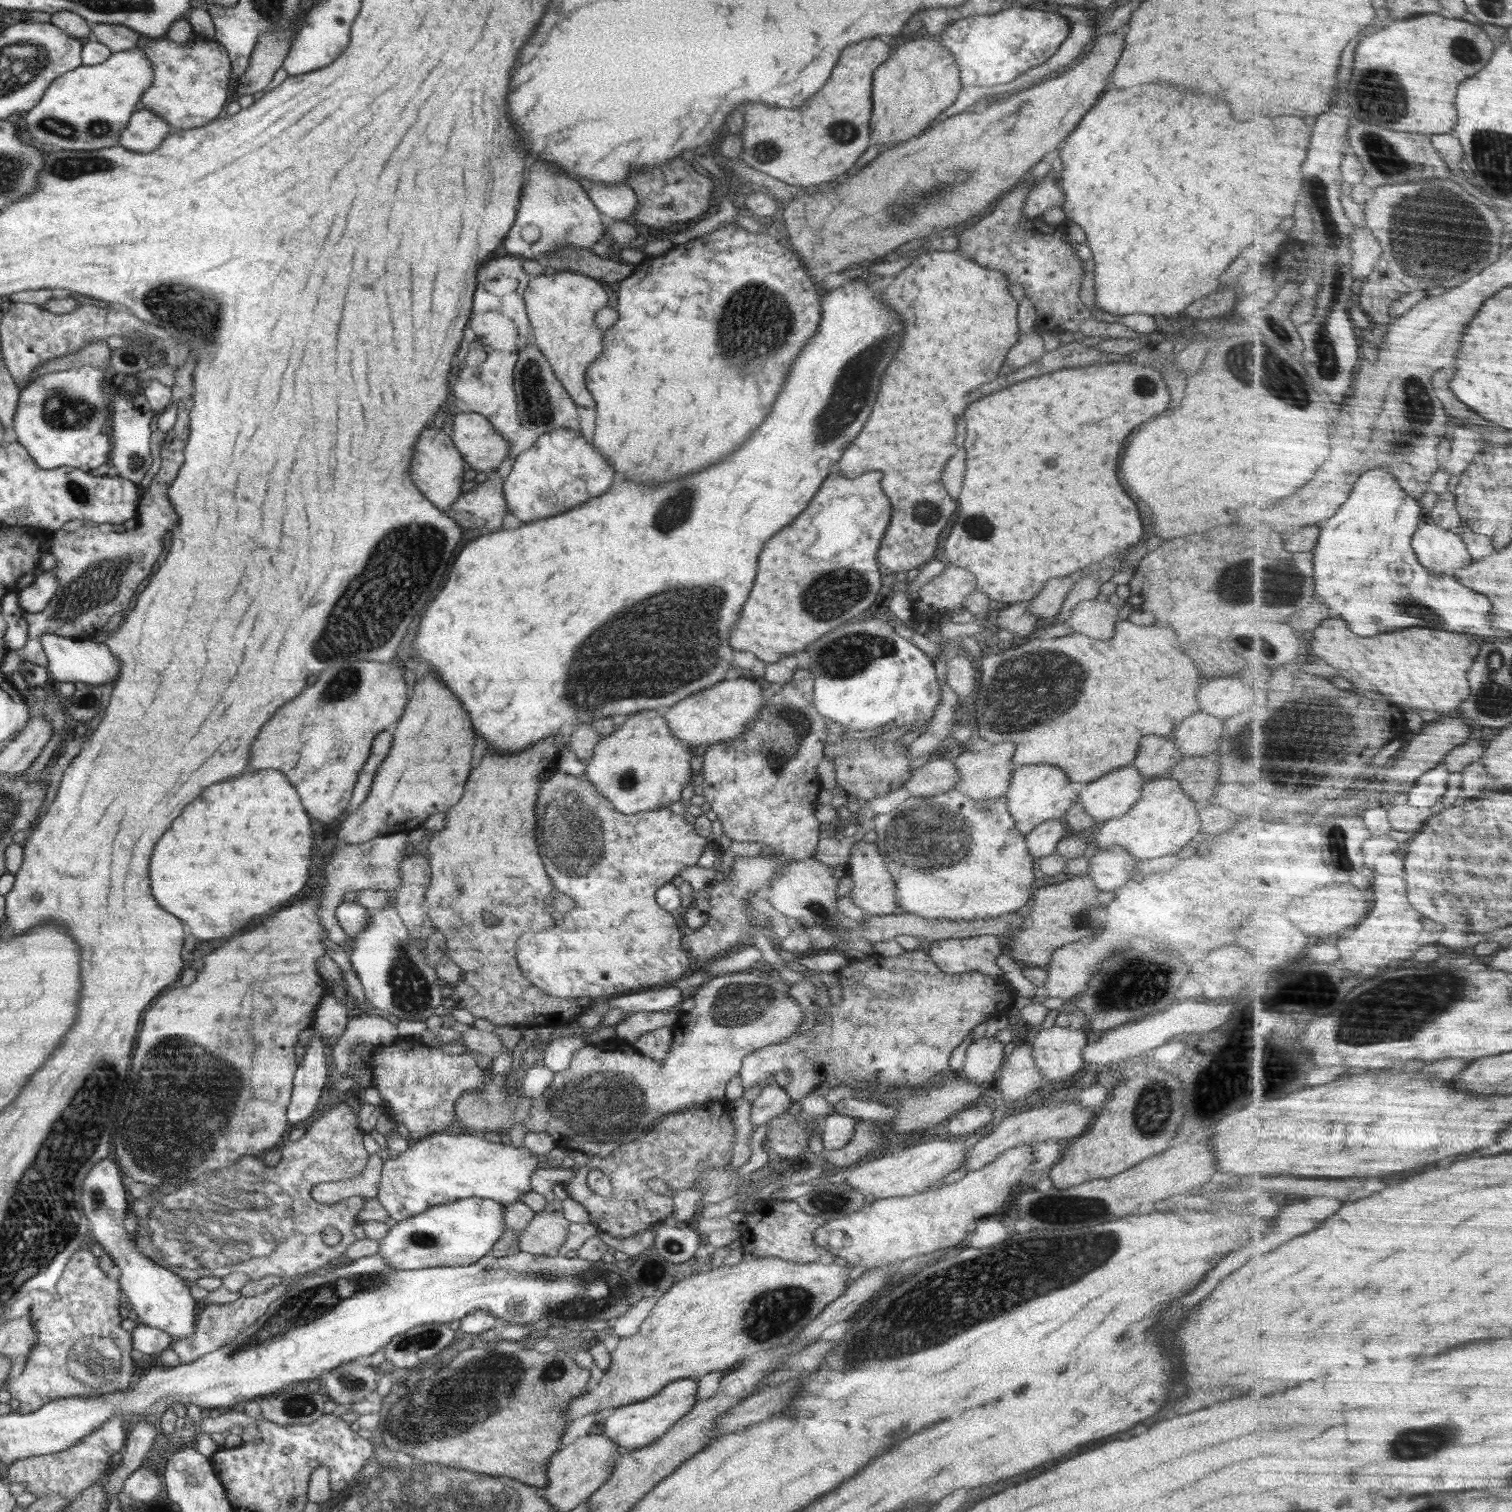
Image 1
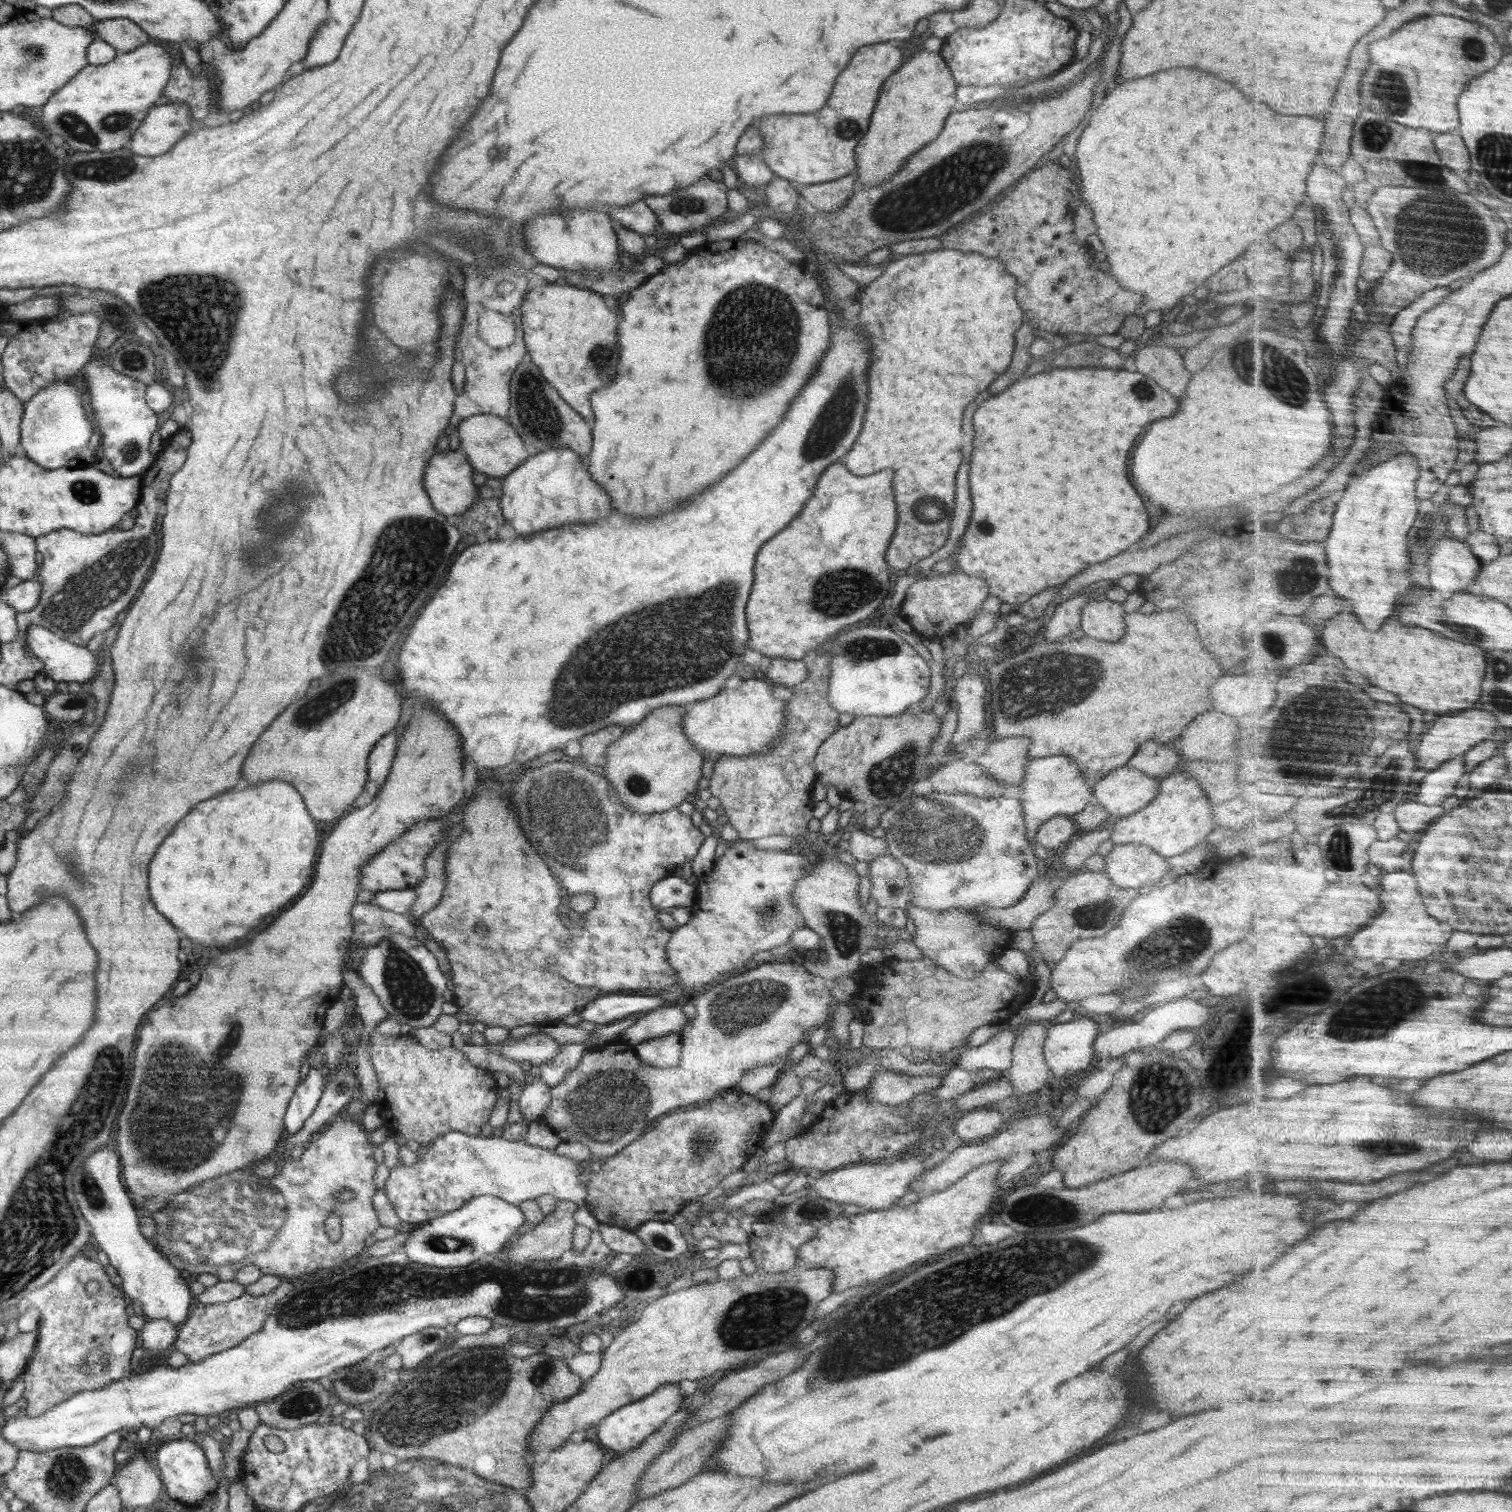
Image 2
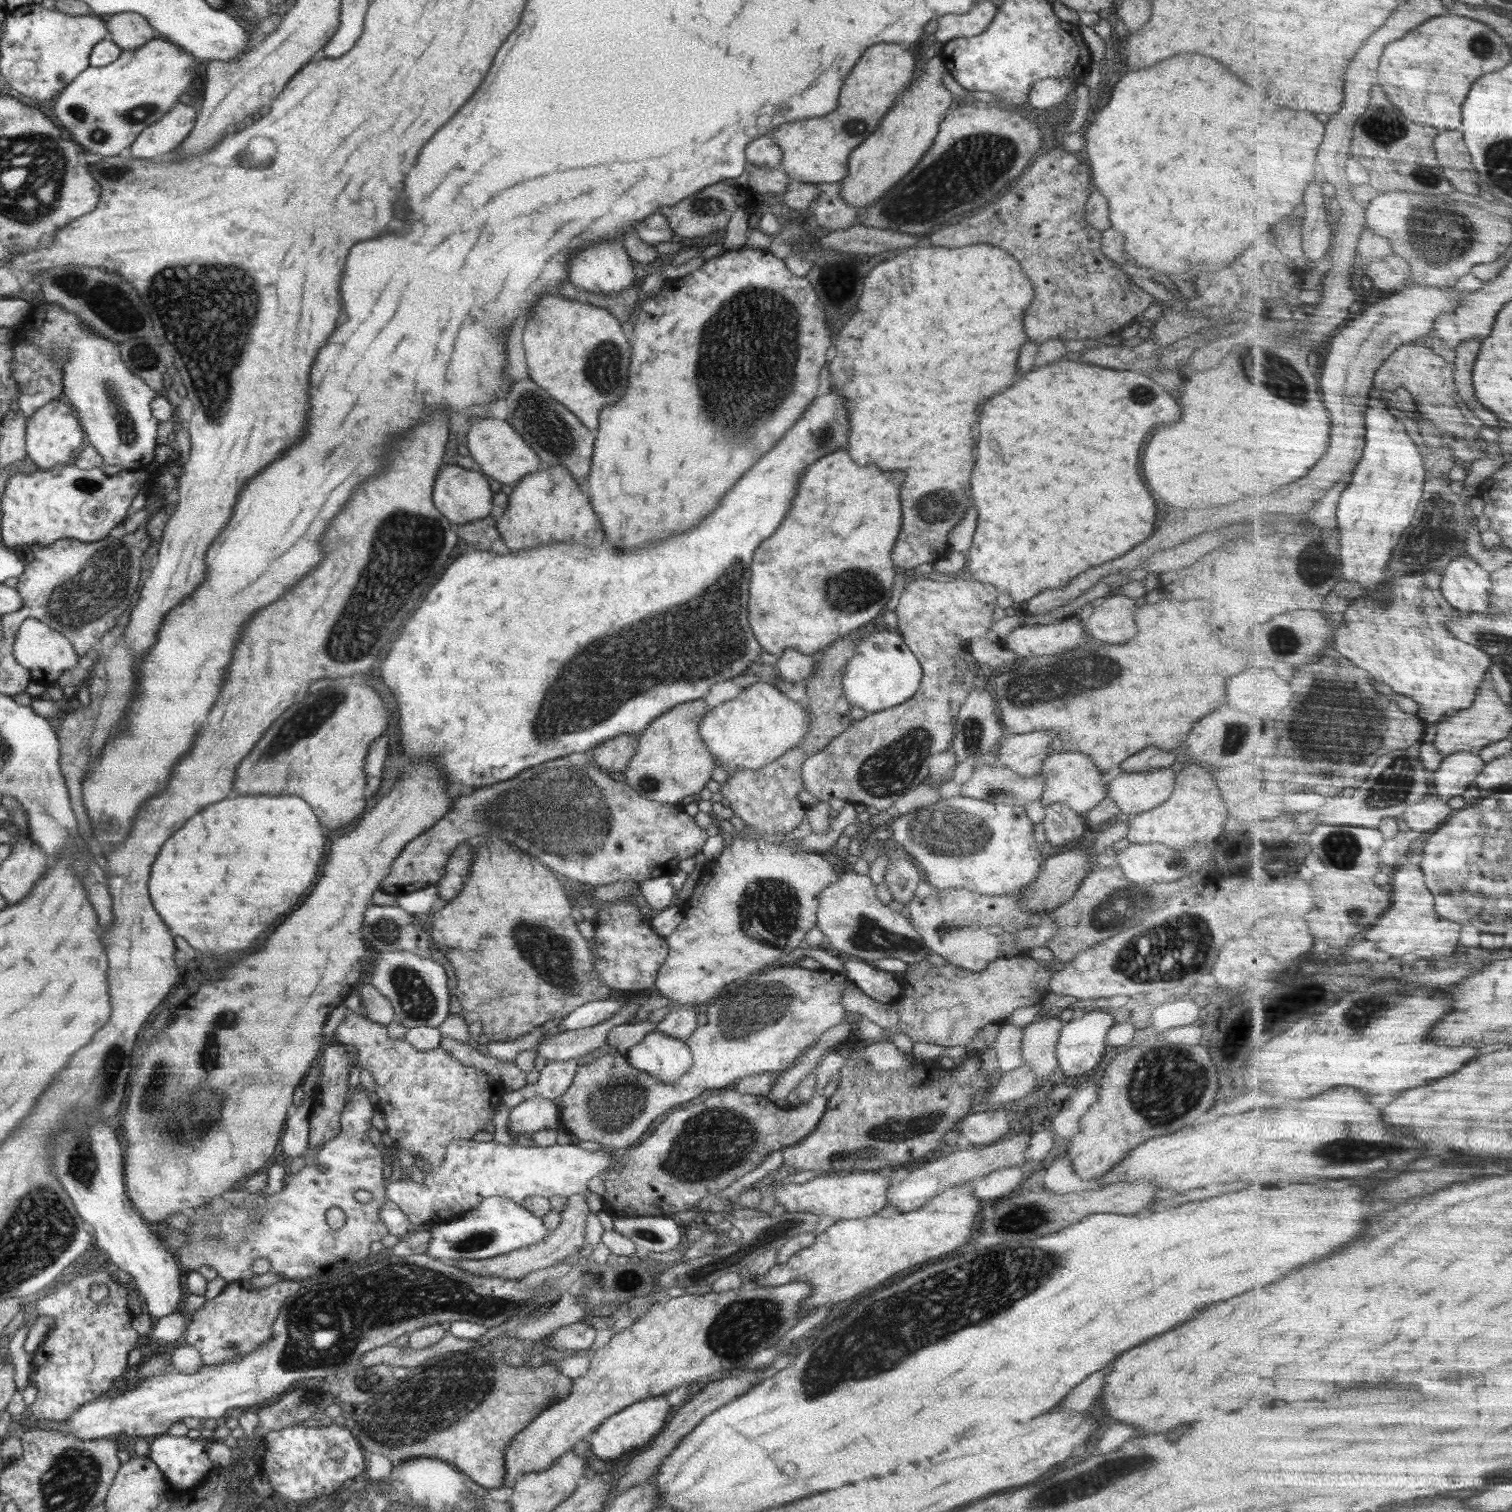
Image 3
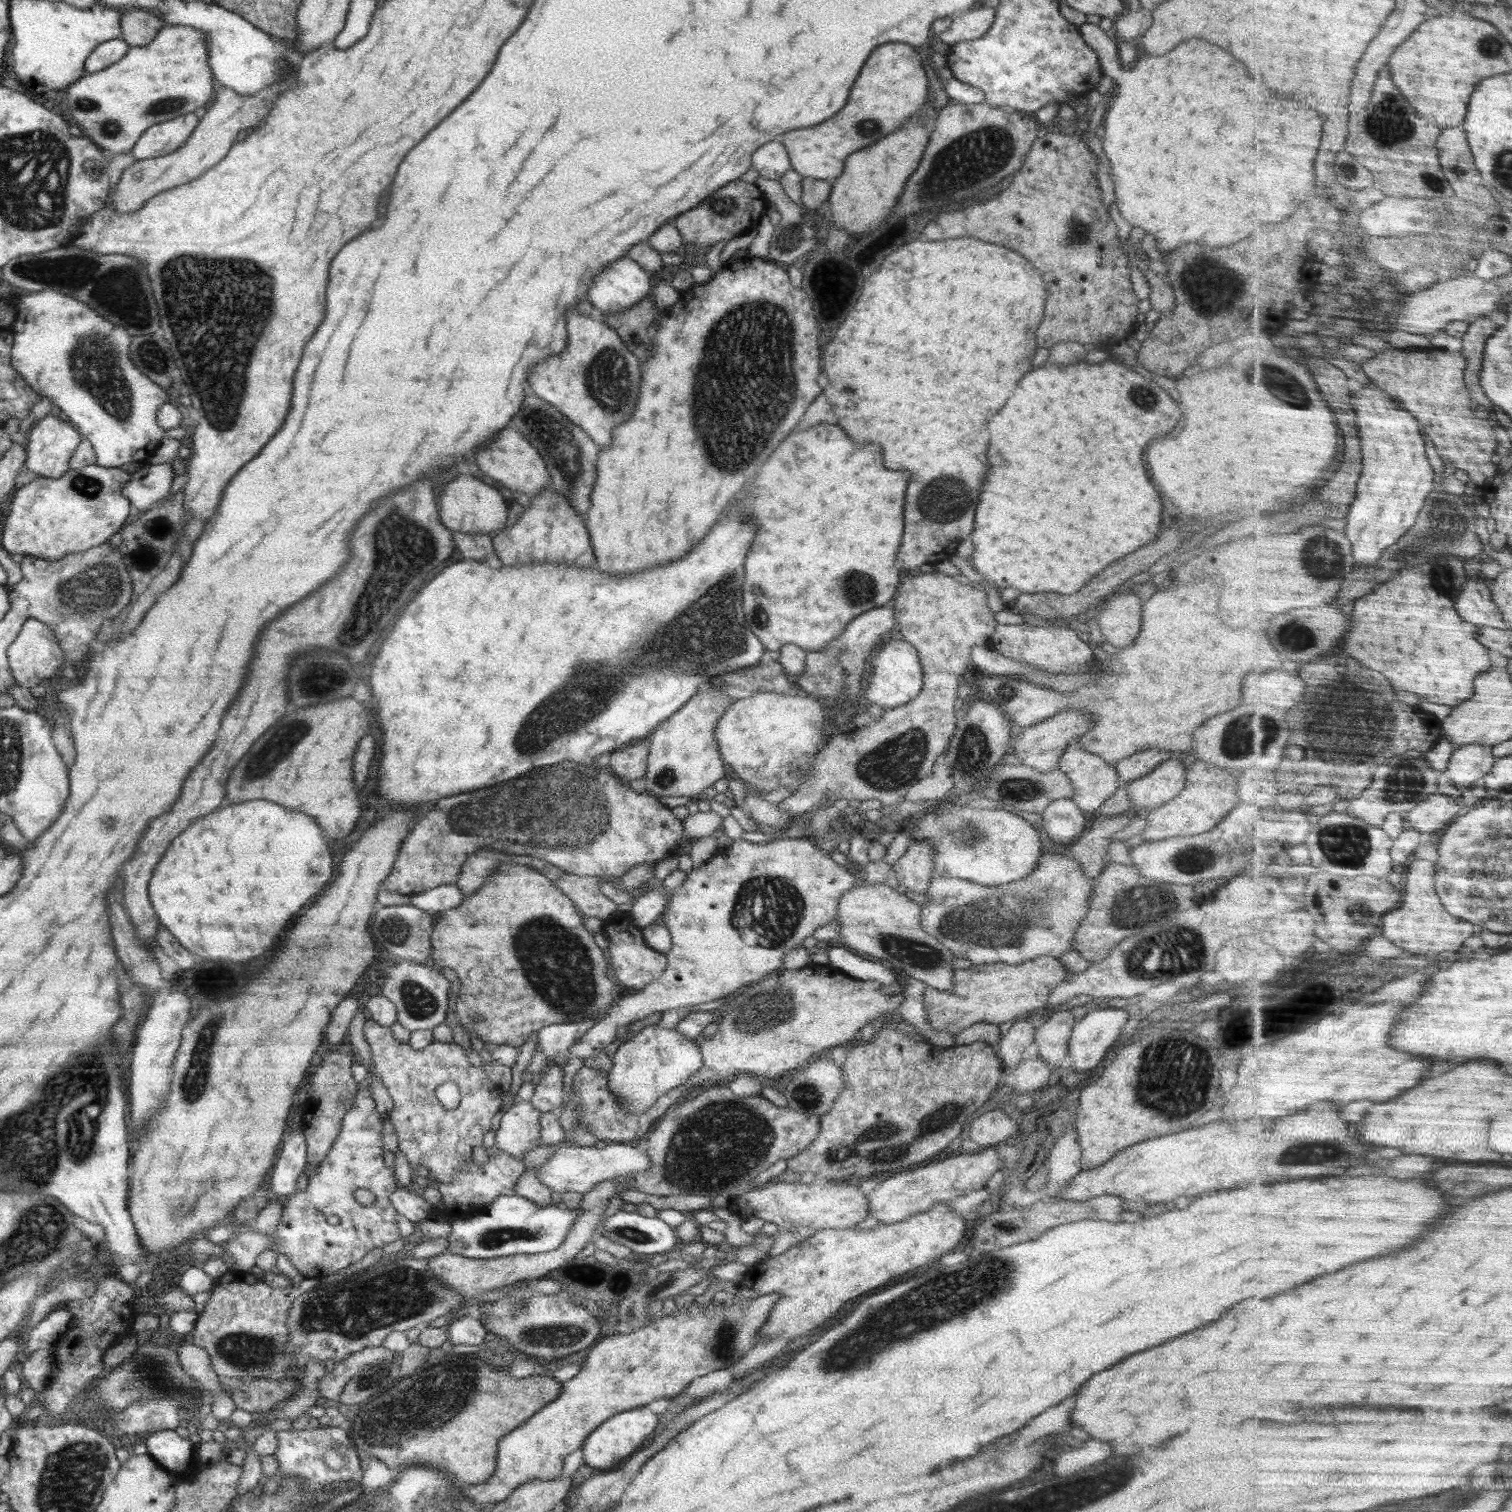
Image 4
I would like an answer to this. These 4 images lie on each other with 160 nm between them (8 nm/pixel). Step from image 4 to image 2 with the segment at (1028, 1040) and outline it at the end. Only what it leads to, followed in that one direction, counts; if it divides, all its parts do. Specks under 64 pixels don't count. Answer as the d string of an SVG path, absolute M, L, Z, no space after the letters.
M1011 1028L998 1032L985 1044L962 1053L958 1057L958 1066L971 1073L990 1069L999 1075L1003 1074L1012 1066L1015 1035L1016 1030Z

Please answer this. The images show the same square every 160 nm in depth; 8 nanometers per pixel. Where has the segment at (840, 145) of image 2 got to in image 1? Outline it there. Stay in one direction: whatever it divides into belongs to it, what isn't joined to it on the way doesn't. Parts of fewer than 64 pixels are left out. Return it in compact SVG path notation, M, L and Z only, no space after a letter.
M864 40L848 46L834 66L826 86L796 110L746 104L740 160L786 184L814 188L834 181L850 170L862 152L870 147L870 112L873 100L870 84L874 70L886 62L890 46L882 40Z

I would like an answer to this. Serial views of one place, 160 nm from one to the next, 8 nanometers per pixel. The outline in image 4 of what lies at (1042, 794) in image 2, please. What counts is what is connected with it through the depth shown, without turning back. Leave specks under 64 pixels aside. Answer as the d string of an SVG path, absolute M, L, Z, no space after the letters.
M1072 741L1060 757L1058 769L1064 773L1073 784L1074 794L1072 799L1083 812L1097 812L1119 787L1120 778L1118 776L1115 765L1109 765L1102 757L1092 754L1090 751L1084 750L1079 742Z

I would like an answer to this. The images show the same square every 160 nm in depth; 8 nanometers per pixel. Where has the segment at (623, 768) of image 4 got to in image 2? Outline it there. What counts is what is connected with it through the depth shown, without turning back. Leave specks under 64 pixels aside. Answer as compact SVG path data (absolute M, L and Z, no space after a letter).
M610 725L582 737L580 760L596 766L605 766L608 747L611 742L618 740L625 731L626 728L623 726Z

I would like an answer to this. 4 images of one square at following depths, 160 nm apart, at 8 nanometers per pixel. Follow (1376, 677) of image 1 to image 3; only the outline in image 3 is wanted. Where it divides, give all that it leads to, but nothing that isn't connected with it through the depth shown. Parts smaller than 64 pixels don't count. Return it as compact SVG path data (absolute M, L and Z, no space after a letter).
M1444 569L1426 571L1426 574L1416 576L1406 575L1394 582L1394 586L1388 586L1394 594L1394 598L1386 602L1384 592L1370 594L1368 598L1356 600L1350 610L1346 612L1346 624L1344 628L1336 628L1336 650L1346 654L1356 666L1368 668L1374 676L1390 684L1402 694L1412 696L1416 702L1420 702L1421 711L1418 713L1427 722L1440 723L1444 717L1453 712L1469 709L1477 700L1478 688L1486 680L1488 670L1494 665L1495 658L1482 648L1468 644L1460 640L1450 628L1448 622L1458 620L1458 610L1446 600L1443 591Z

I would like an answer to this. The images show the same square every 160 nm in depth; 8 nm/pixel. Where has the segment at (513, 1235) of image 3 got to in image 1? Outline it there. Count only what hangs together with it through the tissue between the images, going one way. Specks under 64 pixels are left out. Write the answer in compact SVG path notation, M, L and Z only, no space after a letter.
M472 1197L436 1205L389 1227L378 1254L396 1270L468 1266L489 1254L505 1231L505 1205L494 1199Z

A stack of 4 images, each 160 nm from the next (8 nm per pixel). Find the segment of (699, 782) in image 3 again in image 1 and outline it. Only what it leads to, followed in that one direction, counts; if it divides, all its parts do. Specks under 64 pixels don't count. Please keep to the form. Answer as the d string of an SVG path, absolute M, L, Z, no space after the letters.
M656 709L639 711L634 716L627 715L623 726L596 743L585 775L613 804L614 810L633 815L669 808L674 802L682 801L682 789L695 775L690 768L691 757L692 752L678 742L664 716Z

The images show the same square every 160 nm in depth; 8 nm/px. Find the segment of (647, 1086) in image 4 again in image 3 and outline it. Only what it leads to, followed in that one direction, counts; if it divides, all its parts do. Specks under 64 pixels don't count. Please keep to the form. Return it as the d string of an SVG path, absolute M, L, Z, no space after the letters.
M650 1032L624 1055L634 1068L655 1076L663 1084L676 1082L693 1067L692 1053L685 1041L662 1032Z

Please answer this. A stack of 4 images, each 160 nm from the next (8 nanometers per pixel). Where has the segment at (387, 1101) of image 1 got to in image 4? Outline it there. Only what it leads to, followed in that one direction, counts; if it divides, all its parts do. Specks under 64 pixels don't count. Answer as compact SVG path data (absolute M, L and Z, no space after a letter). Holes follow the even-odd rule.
M366 1021L363 1032L364 1038L372 1042L373 1068L387 1088L394 1108L400 1108L389 1116L398 1135L399 1150L407 1156L413 1170L424 1166L430 1169L432 1180L452 1182L460 1164L472 1159L472 1148L483 1146L493 1116L501 1109L503 1091L488 1079L482 1067L474 1067L468 1061L465 1050L454 1041L434 1041L422 1050L414 1050L407 1042L394 1038L390 1027L375 1021ZM446 1081L456 1082L460 1088L458 1108L444 1108L436 1098L437 1086Z

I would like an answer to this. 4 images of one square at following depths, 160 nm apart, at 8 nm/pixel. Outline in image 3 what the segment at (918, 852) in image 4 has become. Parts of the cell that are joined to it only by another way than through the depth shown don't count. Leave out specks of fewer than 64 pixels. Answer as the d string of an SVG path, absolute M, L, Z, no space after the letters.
M913 858L890 859L883 883L888 886L891 900L902 904L912 901L918 884L921 882L921 872Z

